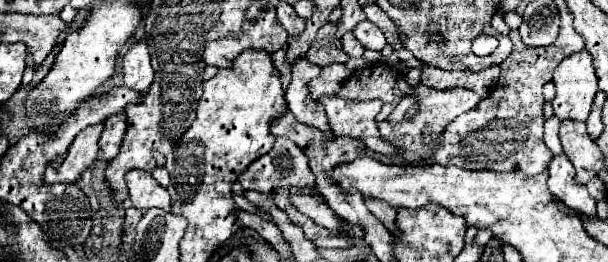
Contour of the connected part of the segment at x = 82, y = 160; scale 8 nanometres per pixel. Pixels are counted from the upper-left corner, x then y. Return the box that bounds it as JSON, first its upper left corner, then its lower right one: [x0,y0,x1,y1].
[44,120,104,184]

